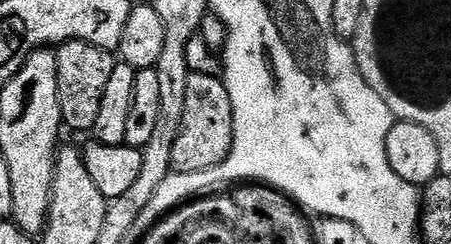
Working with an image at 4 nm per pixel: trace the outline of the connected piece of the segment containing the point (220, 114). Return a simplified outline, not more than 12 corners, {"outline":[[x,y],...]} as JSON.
{"outline":[[191,73],[171,170],[208,171],[234,142],[221,76]]}

